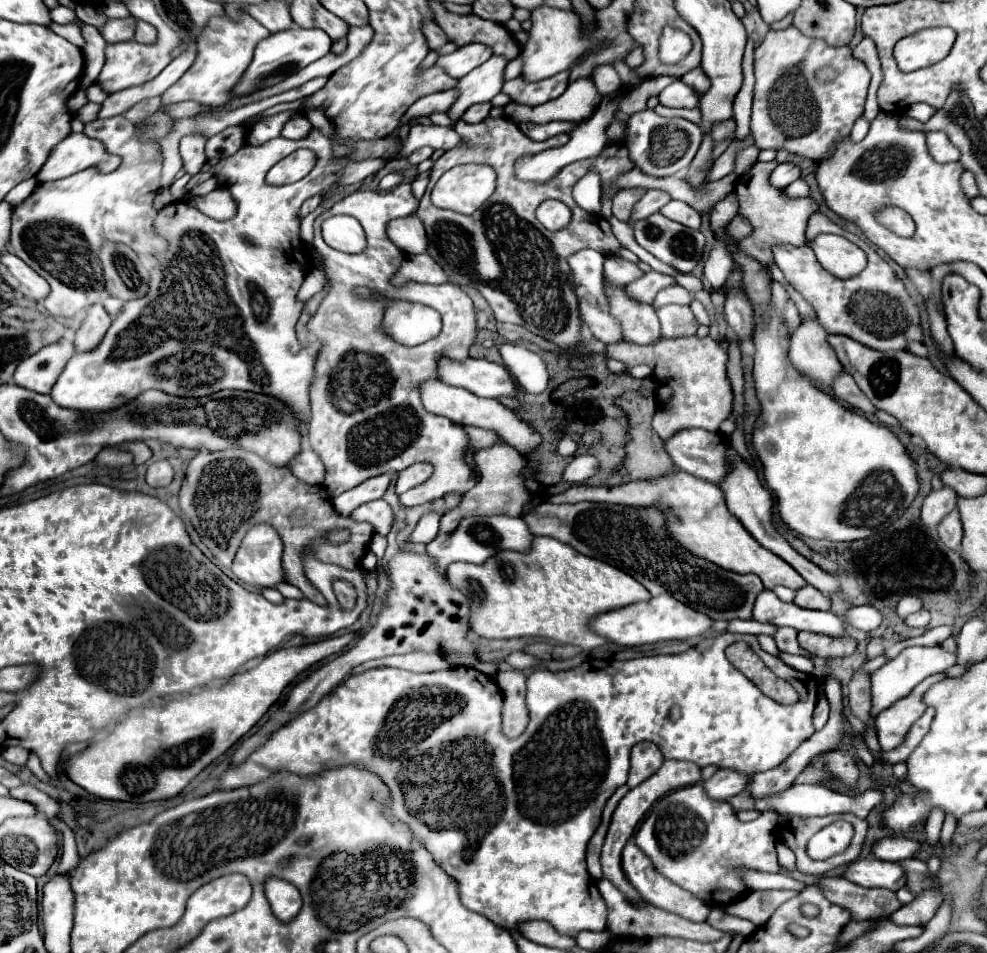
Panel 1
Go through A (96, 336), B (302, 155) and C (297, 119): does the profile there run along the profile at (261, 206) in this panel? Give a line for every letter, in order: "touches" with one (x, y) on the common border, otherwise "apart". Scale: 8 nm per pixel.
A: touches (101, 339)
B: touches (286, 156)
C: touches (297, 139)

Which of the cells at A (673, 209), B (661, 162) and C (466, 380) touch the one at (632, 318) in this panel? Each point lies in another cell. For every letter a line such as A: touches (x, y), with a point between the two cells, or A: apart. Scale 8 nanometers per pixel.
A: apart
B: apart
C: apart

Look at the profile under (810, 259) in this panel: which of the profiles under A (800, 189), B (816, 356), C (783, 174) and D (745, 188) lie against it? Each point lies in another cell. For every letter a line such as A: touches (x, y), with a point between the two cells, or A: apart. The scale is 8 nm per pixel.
A: apart
B: touches (822, 326)
C: apart
D: touches (785, 244)

